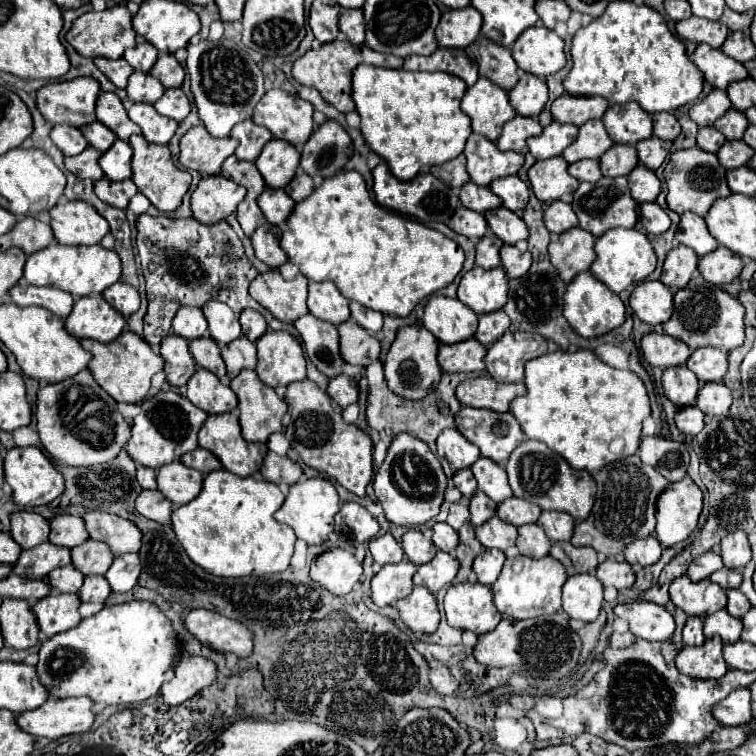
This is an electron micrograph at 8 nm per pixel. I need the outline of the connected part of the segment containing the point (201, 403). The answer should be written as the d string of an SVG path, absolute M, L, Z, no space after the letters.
M196 370L194 376L188 380L186 388L188 400L206 414L222 414L238 406L238 398L230 390L230 386L224 386L210 370Z

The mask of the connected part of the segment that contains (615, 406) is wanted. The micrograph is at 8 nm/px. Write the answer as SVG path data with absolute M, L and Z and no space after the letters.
M556 350L526 364L524 384L528 392L510 402L522 432L562 454L576 470L596 472L610 460L636 454L642 422L650 416L650 400L634 372L604 364L592 350Z

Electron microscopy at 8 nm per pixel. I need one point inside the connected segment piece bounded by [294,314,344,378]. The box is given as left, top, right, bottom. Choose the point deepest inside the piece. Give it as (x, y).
(320, 339)

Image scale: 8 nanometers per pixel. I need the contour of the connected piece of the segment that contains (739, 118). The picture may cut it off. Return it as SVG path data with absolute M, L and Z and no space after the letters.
M732 108L722 118L718 118L714 126L726 136L726 140L740 140L744 136L744 130L748 126L748 120L746 120L744 112Z

